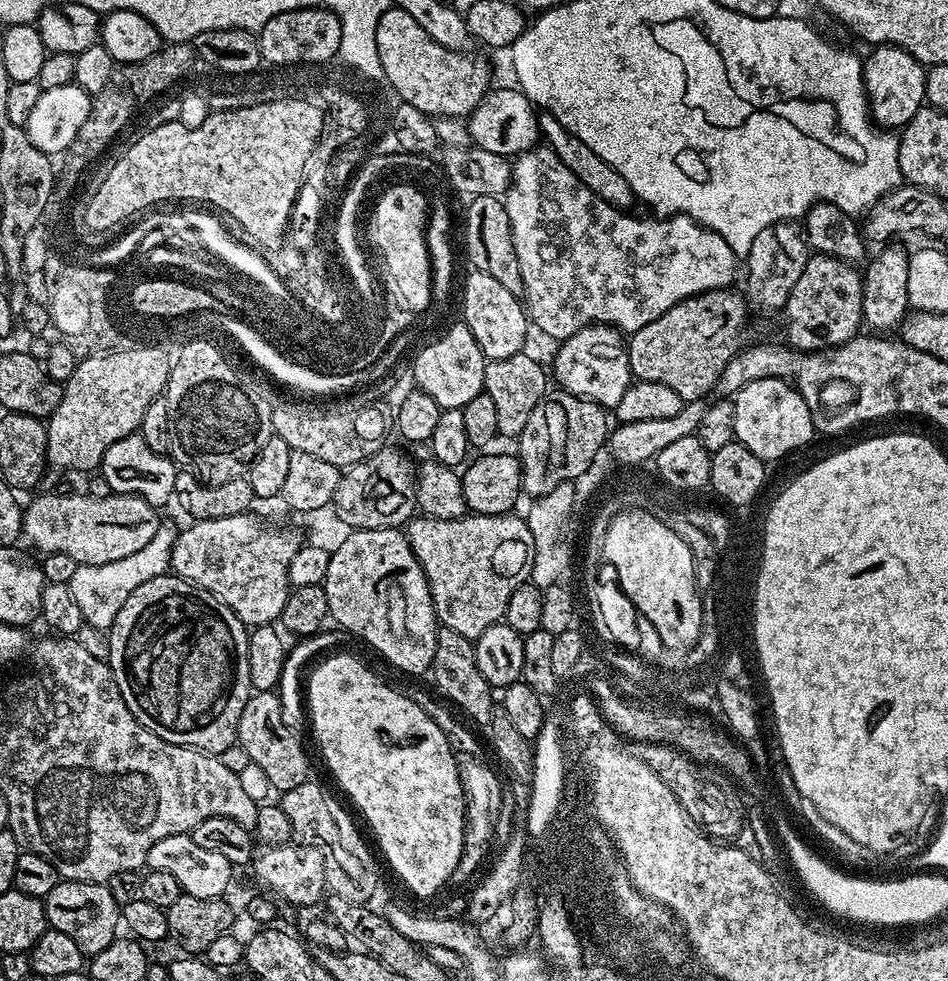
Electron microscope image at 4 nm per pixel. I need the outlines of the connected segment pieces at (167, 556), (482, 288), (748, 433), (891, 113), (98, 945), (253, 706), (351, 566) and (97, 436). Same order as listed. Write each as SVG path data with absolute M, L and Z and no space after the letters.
M162 522L154 538L150 538L150 542L146 542L146 546L138 550L138 554L130 554L130 558L122 558L118 562L106 562L102 566L82 564L74 570L74 578L70 578L67 586L70 594L74 594L74 602L78 602L82 618L89 629L111 628L118 610L122 610L122 605L126 603L126 598L130 598L130 594L138 590L142 582L150 582L150 578L158 578L169 571L177 535L177 525Z
M469 271L469 276L464 280L464 316L462 323L474 334L478 346L484 351L489 361L510 358L511 355L518 355L525 351L524 343L528 340L528 328L530 332L530 317L522 303L521 297L510 294L498 278L494 278L485 272Z
M774 378L750 382L750 386L742 386L742 390L736 392L734 430L736 440L765 462L780 460L783 456L806 447L814 437L812 415L802 394L789 381Z
M892 44L876 46L871 49L872 52L863 61L864 66L864 92L868 95L868 110L871 119L875 121L881 129L884 130L900 130L904 125L910 122L910 118L914 118L914 114L918 114L920 108L925 107L926 101L926 68L919 60L916 60L906 50L896 48Z
M61 879L54 890L42 898L49 928L62 930L62 934L68 935L78 945L85 958L97 956L118 938L116 927L119 929L122 924L122 904L108 888L111 887L107 883Z
M253 691L238 722L236 731L238 748L241 748L256 763L257 770L277 788L277 793L283 794L294 790L294 786L309 783L308 756L304 753L298 737L300 736L295 731L287 729L282 722L279 695L275 691Z
M358 528L347 535L328 557L323 586L329 617L353 637L361 636L398 671L427 673L438 631L436 607L407 535L400 528Z
M136 346L124 355L80 360L74 374L70 374L70 378L63 381L62 402L58 402L58 406L46 420L49 465L53 469L61 468L60 472L64 474L70 471L88 474L99 469L106 450L110 450L114 442L139 433L142 414L146 414L150 402L165 395L169 371L170 356L160 348Z

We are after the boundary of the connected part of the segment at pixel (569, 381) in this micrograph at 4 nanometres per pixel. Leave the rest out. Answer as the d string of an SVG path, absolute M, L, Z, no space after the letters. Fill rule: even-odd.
M592 324L578 330L578 334L557 348L560 349L552 360L552 368L550 366L551 379L556 379L560 383L557 385L565 392L581 396L583 400L593 400L605 410L615 410L618 402L622 402L622 394L626 394L628 385L634 380L628 365L625 337L609 324Z

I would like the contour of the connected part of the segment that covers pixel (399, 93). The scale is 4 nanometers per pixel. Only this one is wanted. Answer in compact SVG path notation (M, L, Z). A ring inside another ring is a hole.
M395 6L386 10L378 22L376 31L376 41L378 42L378 58L382 62L384 80L392 83L391 91L403 103L410 106L418 106L428 116L439 118L451 116L453 118L467 118L472 115L472 111L480 104L480 99L488 95L490 83L488 84L488 68L484 64L476 64L472 54L455 52L430 38L406 10Z

